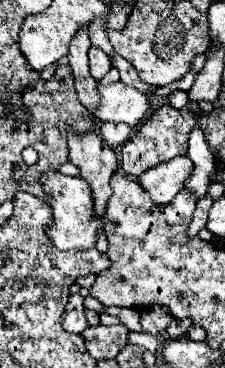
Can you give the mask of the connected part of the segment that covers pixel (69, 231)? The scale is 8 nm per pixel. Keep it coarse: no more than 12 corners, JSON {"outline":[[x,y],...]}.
{"outline":[[59,171],[39,177],[49,197],[51,243],[89,249],[103,219],[93,219],[91,189]]}

